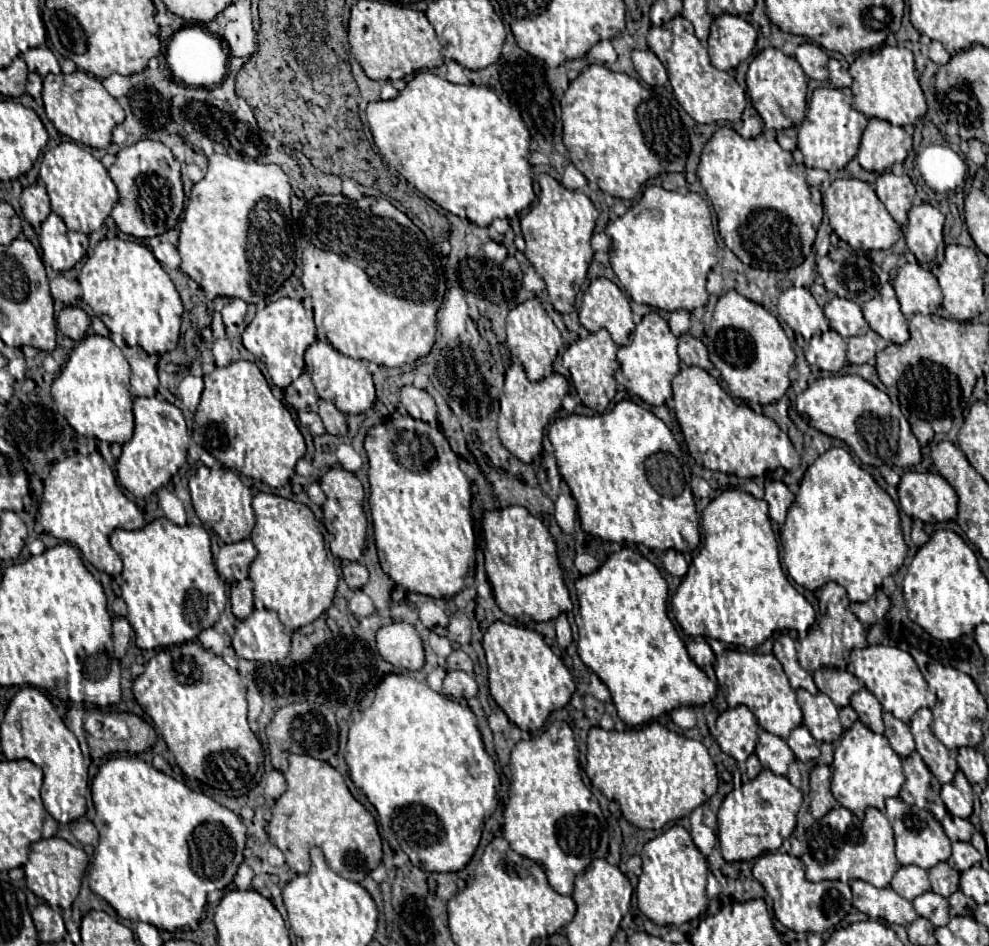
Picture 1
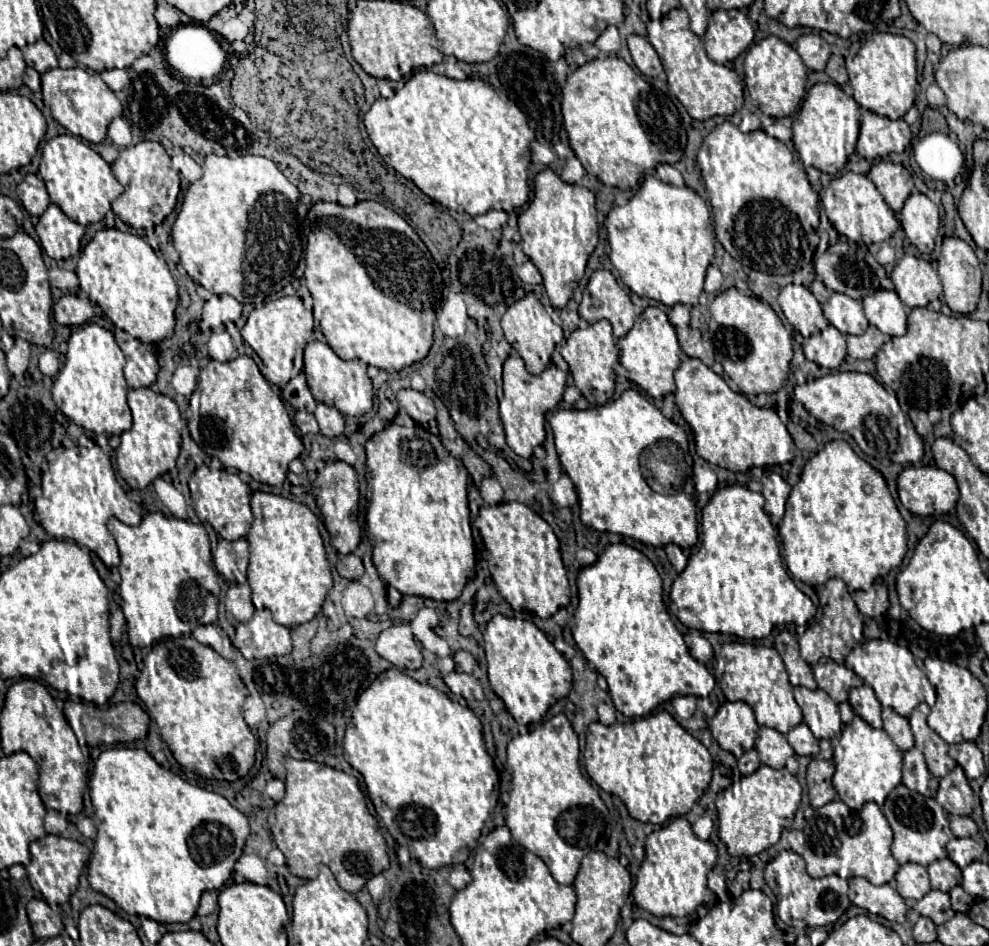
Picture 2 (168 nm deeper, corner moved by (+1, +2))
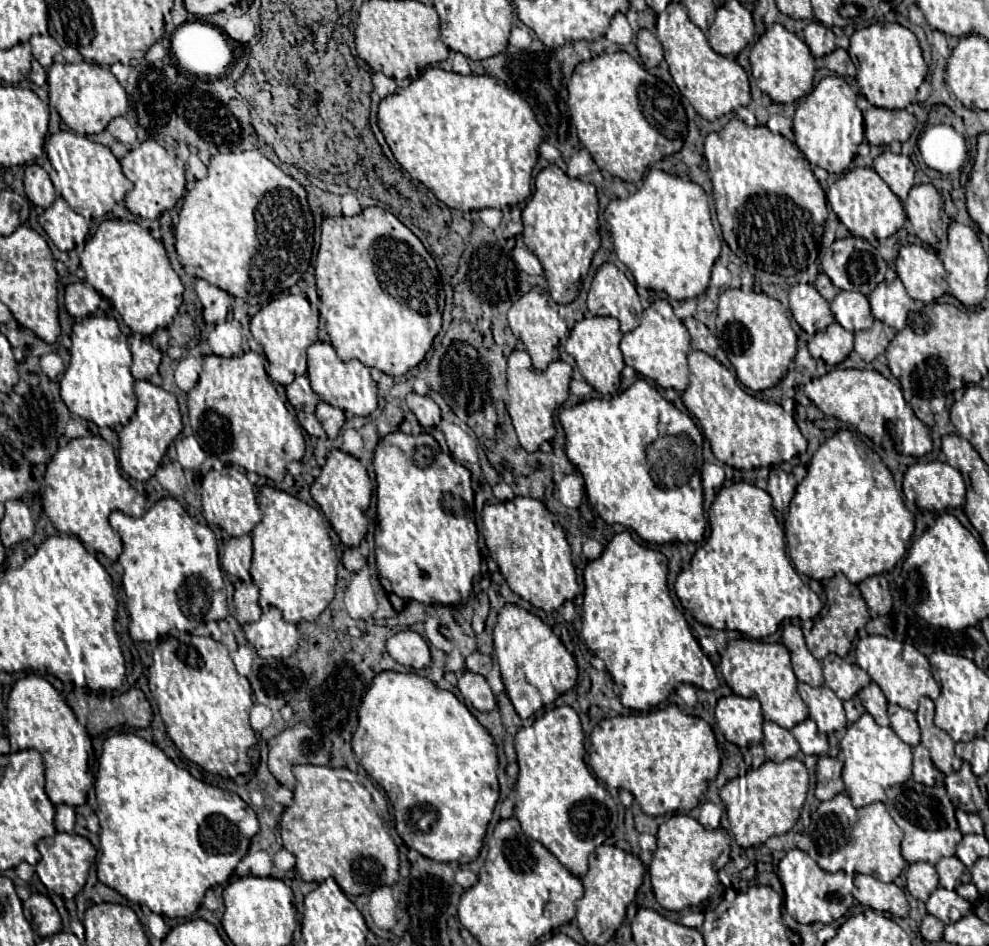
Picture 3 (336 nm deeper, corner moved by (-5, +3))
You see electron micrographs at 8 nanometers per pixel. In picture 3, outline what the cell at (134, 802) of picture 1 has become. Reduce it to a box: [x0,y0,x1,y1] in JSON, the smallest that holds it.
[95,733,258,917]

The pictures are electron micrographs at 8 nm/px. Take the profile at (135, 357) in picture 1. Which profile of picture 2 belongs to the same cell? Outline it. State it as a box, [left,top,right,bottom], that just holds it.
[120,338,158,388]

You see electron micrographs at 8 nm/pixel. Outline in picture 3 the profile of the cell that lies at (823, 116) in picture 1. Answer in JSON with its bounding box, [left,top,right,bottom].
[794,77,864,175]

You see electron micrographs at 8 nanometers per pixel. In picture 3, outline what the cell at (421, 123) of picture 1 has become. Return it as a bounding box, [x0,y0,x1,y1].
[378,67,542,211]

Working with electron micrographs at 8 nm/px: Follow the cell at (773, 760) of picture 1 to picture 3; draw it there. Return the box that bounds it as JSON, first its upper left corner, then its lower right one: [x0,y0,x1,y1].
[762,721,800,763]

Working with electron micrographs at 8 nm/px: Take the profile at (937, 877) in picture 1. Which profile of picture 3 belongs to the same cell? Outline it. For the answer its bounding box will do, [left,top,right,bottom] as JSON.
[936,857,970,889]

